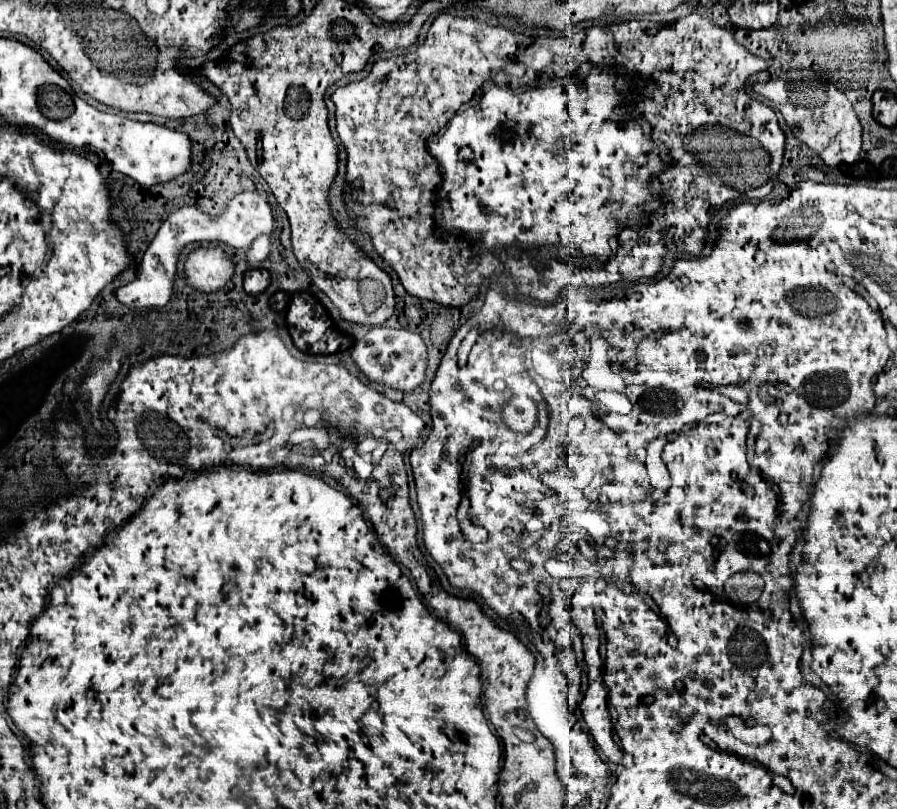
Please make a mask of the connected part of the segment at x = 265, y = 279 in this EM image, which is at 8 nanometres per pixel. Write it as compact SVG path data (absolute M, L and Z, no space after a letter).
M252 268L244 274L244 290L248 294L260 294L270 284L270 272L264 268Z

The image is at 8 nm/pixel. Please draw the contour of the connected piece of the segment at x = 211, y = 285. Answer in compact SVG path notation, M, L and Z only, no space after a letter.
M220 246L196 248L184 262L186 282L200 292L220 292L234 276L234 264Z

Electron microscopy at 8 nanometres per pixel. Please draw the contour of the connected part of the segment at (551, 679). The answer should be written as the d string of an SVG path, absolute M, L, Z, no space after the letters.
M544 656L544 670L536 670L530 684L528 684L528 714L538 726L538 730L554 744L556 754L564 752L574 752L574 742L572 736L576 732L574 728L574 714L570 708L570 696L568 696L568 678L566 674L556 666L546 668L546 656Z

